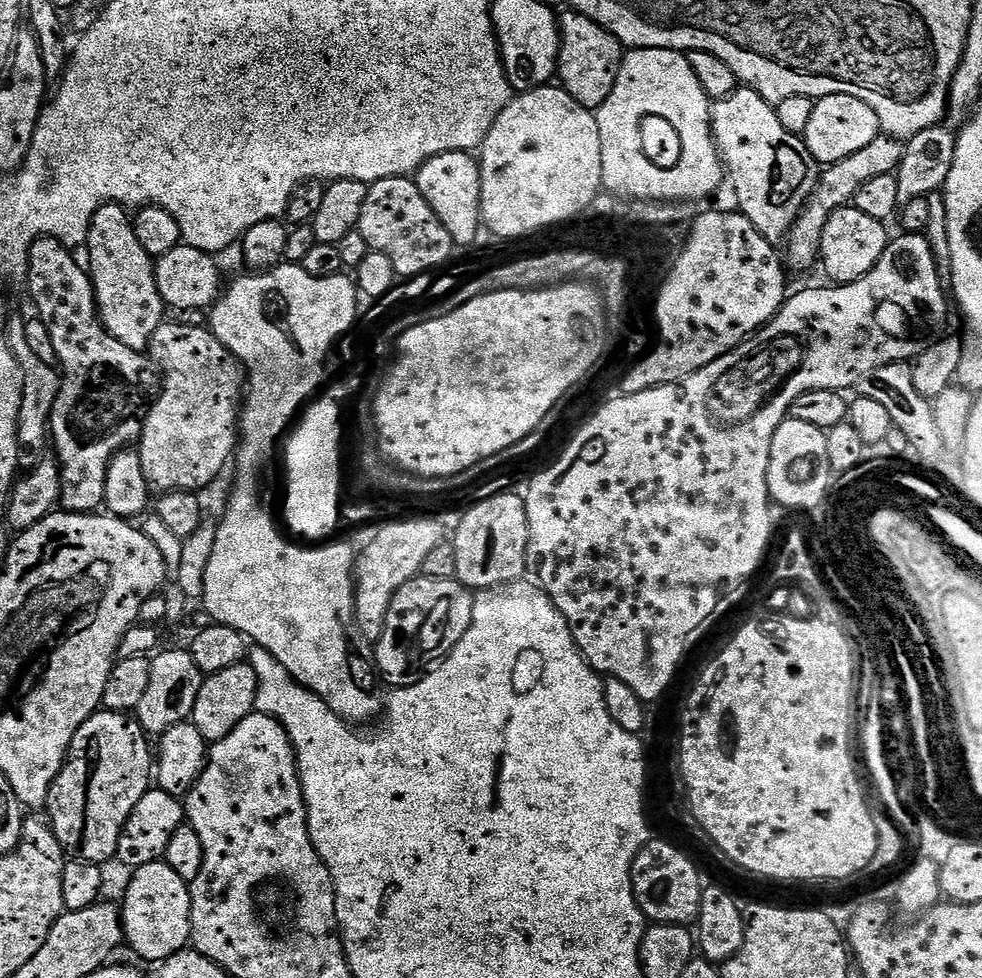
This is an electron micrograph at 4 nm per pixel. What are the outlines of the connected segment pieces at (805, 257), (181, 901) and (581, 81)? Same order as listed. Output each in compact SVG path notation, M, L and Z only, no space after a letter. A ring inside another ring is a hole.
M881 134L874 138L874 142L870 142L870 146L858 150L858 154L850 154L850 158L842 158L821 171L820 181L816 183L815 190L798 214L794 226L788 231L786 264L791 271L793 268L796 272L808 272L812 267L817 267L822 230L826 230L830 214L834 214L834 210L851 205L856 199L856 191L866 182L870 182L870 178L893 175L902 162L903 153L904 144L901 141L895 136Z
M166 863L135 869L122 901L124 939L144 960L163 962L185 951L192 939L192 894L189 881L178 878Z
M568 10L565 16L559 17L559 21L559 83L582 106L598 109L602 102L606 102L606 98L610 98L610 90L614 90L614 82L618 78L626 49L618 38L611 36L606 29L598 26L598 22L586 18L581 12Z

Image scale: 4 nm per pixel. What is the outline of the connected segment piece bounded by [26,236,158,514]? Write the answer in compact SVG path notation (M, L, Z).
M45 236L36 240L28 251L26 281L28 280L28 292L32 295L32 304L36 307L35 315L44 323L46 330L50 330L50 339L54 342L56 358L59 367L62 369L58 398L54 402L54 410L52 411L52 419L50 421L50 444L53 449L56 447L54 459L60 466L60 498L58 504L65 512L86 512L92 514L103 505L104 495L106 494L106 474L108 473L108 467L112 464L112 459L116 457L116 453L125 451L129 446L135 445L139 441L141 432L144 430L144 416L141 414L147 413L154 399L154 393L157 391L158 368L145 353L135 352L126 346L122 346L122 342L118 342L104 329L103 324L100 323L100 314L96 310L96 291L92 285L91 275L86 271L85 265L81 261L79 264L72 256L75 256L73 249L67 248L62 242L58 242L54 238Z

